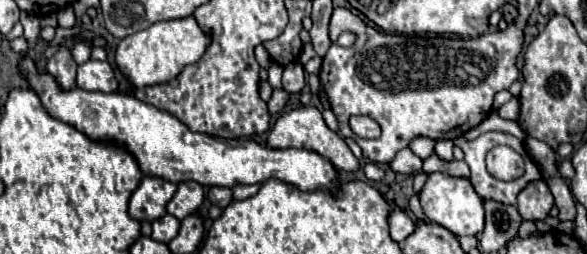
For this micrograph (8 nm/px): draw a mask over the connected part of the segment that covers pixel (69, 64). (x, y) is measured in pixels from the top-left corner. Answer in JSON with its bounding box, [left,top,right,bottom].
[46,48,76,88]

